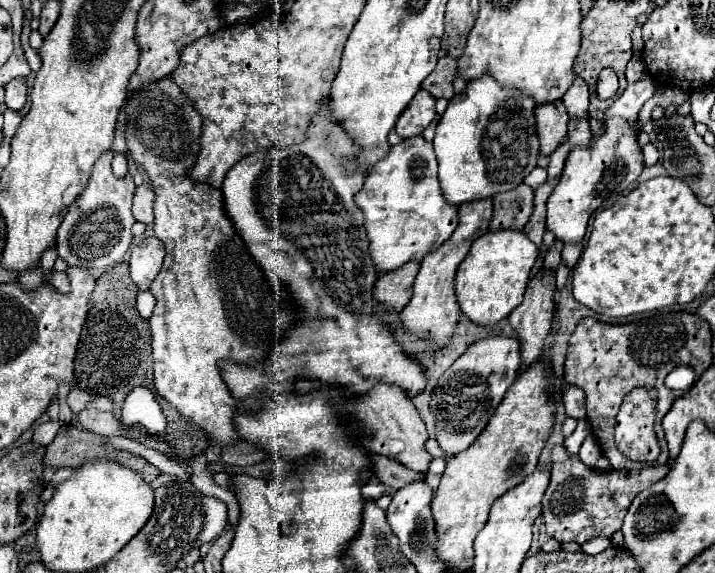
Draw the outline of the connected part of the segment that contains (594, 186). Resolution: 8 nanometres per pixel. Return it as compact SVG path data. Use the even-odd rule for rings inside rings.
M646 76L640 82L628 84L624 94L614 100L602 118L604 132L600 136L592 134L590 146L574 146L566 156L562 178L548 198L548 218L546 228L562 242L578 242L584 238L590 214L598 210L606 198L618 198L630 184L640 176L644 168L642 148L638 146L638 112L642 104L656 92L654 82Z

